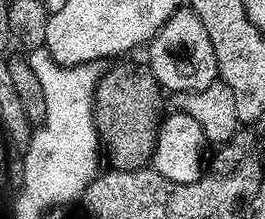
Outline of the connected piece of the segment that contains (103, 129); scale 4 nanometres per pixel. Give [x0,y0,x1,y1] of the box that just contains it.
[94,59,165,171]

